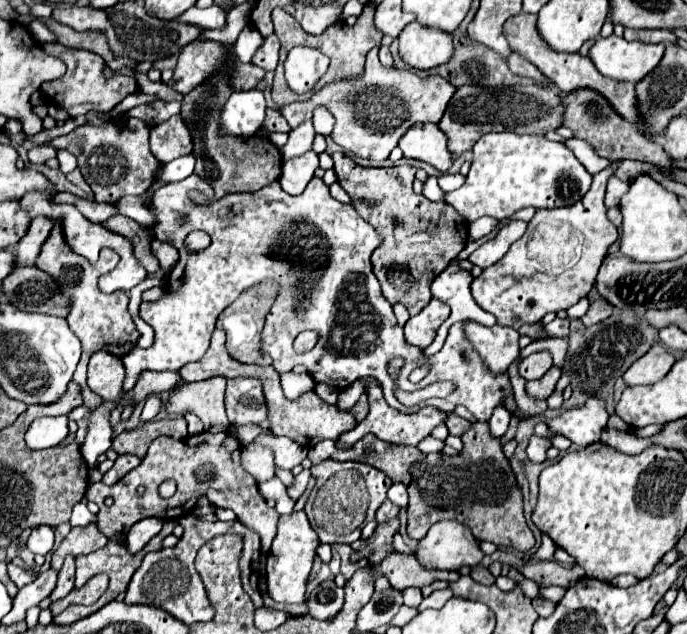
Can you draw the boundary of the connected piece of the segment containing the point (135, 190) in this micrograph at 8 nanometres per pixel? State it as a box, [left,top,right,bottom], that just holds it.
[50,118,160,202]

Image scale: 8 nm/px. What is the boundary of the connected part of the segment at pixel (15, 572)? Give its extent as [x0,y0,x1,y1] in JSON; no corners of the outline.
[8,564,36,588]

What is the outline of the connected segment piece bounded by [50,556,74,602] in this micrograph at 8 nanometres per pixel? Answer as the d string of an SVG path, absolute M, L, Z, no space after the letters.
M68 556L64 560L64 566L58 572L58 584L56 584L54 592L50 594L50 600L56 602L56 600L64 598L72 588L74 588L74 556Z

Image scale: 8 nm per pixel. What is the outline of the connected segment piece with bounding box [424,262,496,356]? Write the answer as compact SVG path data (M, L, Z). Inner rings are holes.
M452 262L442 274L438 274L432 282L432 296L444 300L450 306L450 316L442 322L442 326L436 330L434 342L424 350L426 356L436 354L448 336L448 328L458 320L472 320L482 326L494 326L496 318L488 312L484 312L470 294L470 272L460 270L458 262Z

